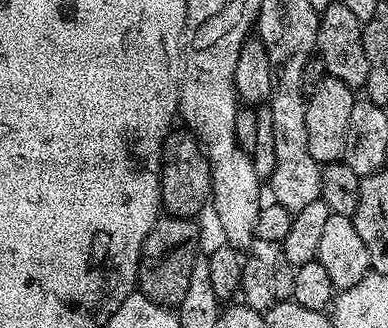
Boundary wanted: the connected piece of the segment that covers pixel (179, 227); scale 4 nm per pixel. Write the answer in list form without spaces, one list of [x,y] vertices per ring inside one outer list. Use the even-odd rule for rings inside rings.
[[[163,217],[156,222],[154,229],[149,233],[149,237],[145,237],[143,248],[139,254],[138,294],[149,297],[149,301],[170,309],[178,308],[179,303],[185,301],[185,289],[189,289],[191,270],[200,254],[199,227],[197,224],[195,219],[177,219],[174,217]]]

